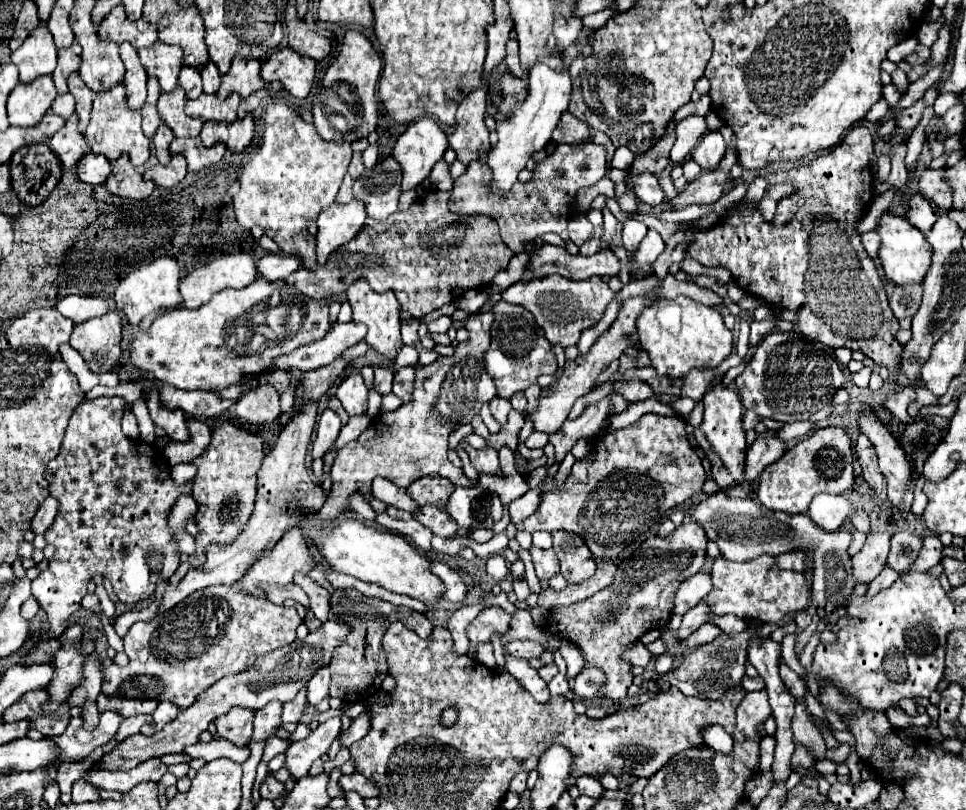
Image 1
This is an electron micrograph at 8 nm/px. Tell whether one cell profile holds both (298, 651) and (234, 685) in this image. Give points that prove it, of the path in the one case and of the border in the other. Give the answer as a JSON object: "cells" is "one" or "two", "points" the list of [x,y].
{"cells":"one","points":[[296,656],[290,665],[267,676]]}

